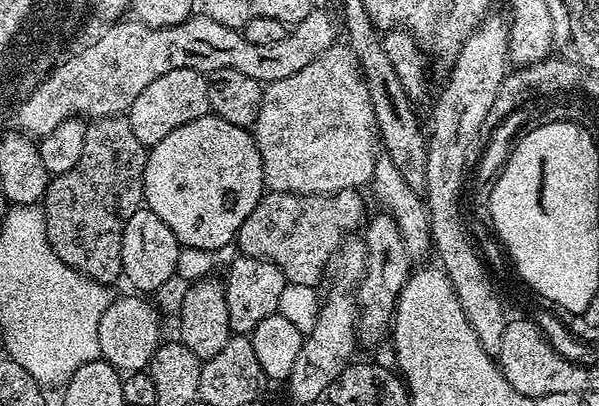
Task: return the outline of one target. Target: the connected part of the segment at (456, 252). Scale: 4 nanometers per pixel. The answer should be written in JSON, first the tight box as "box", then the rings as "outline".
{"box":[424,16,510,352],"outline":[[[491,16],[479,25],[474,33],[462,45],[461,51],[453,60],[454,65],[448,83],[443,89],[432,113],[432,131],[428,135],[427,153],[427,187],[424,194],[427,202],[427,209],[430,215],[431,242],[438,249],[440,257],[439,264],[445,270],[453,289],[456,291],[462,308],[468,316],[468,321],[476,331],[477,338],[487,352],[495,352],[504,335],[504,327],[508,320],[505,313],[505,302],[494,296],[486,278],[491,272],[485,267],[479,253],[476,251],[471,237],[468,235],[460,215],[460,197],[464,189],[464,179],[466,169],[470,167],[469,146],[480,131],[480,126],[484,123],[484,118],[488,115],[488,110],[496,101],[496,95],[502,86],[503,79],[510,69],[510,30],[505,18]]]}

